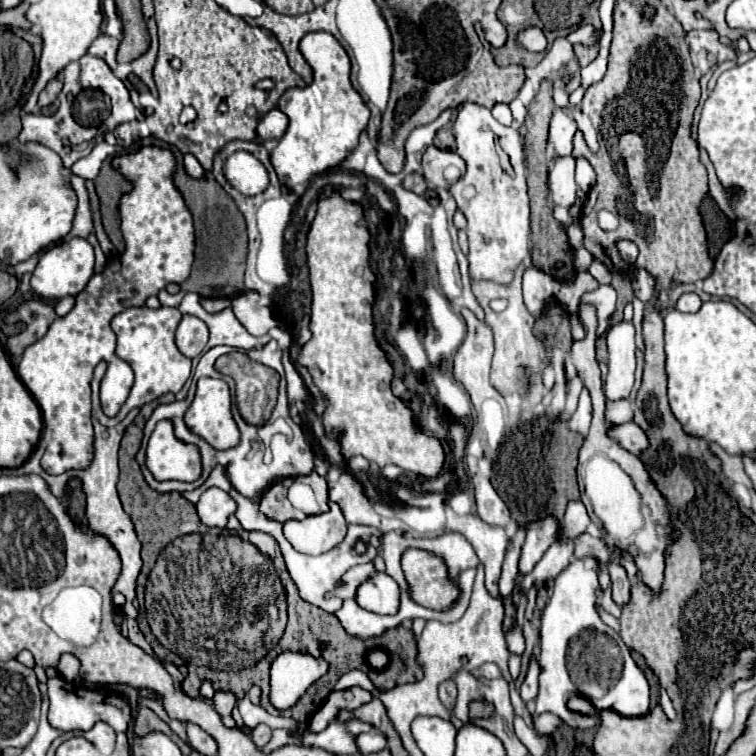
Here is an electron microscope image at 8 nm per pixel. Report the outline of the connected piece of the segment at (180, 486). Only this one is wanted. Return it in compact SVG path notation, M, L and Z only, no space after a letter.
M141 447L141 451L139 451L139 455L137 455L137 461L139 461L139 465L141 465L141 471L143 471L143 477L145 477L145 481L147 481L147 485L151 487L151 489L155 489L155 491L159 491L159 493L171 493L171 491L179 491L179 493L183 493L183 491L191 491L191 489L197 488L197 483L179 483L179 481L157 481L151 473L149 473L149 469L145 467L145 463L143 463L143 455L145 455L145 451L143 451L143 447Z

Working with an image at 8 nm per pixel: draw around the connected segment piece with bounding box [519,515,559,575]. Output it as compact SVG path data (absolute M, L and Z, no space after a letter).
M553 515L529 523L527 539L523 543L521 559L519 559L519 571L523 575L527 575L535 567L535 563L543 557L549 545L557 541L557 535L559 535L559 521Z

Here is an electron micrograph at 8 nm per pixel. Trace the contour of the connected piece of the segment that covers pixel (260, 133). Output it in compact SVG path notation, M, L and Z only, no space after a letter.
M271 109L269 113L265 113L265 117L259 121L255 133L257 133L257 141L267 141L267 139L281 139L285 129L287 129L289 119L285 117L285 113L281 113L279 109Z

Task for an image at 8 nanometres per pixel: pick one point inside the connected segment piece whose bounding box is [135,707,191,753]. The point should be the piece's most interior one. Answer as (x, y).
(146, 720)

